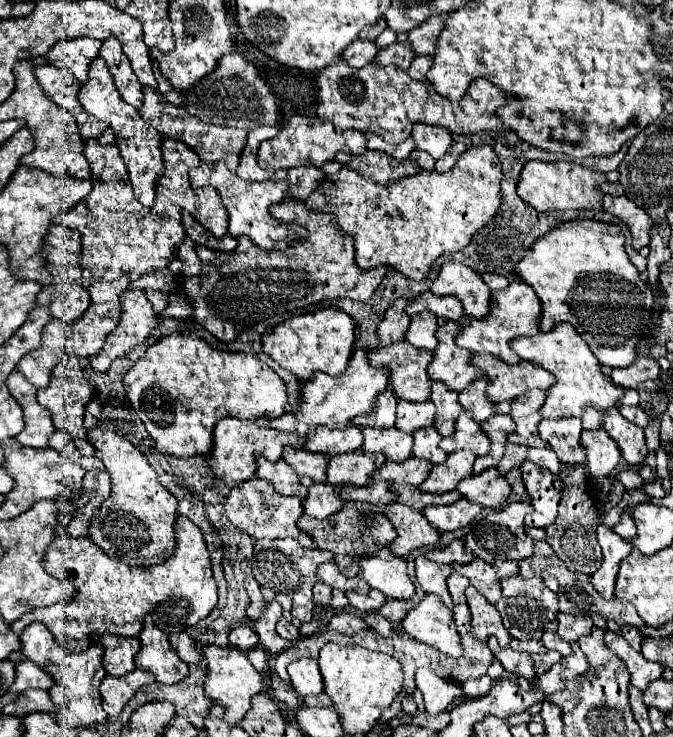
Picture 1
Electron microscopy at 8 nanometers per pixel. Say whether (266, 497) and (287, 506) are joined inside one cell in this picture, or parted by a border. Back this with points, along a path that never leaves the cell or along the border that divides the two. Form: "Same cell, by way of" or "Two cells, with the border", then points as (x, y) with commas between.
Same cell, by way of (277, 500)

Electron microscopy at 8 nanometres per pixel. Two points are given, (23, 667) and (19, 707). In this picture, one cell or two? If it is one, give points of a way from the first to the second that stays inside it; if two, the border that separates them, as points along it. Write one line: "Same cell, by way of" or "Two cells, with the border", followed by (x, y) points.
Two cells, with the border (19, 694), (25, 693), (25, 691), (28, 691), (29, 689), (42, 689), (49, 692)

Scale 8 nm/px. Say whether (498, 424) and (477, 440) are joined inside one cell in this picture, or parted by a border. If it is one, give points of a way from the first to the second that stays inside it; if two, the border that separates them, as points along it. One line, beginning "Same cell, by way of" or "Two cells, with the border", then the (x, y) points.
Two cells, with the border (476, 456), (487, 455), (491, 448), (491, 442), (489, 441), (487, 435), (485, 435), (485, 432), (481, 431), (480, 424)

